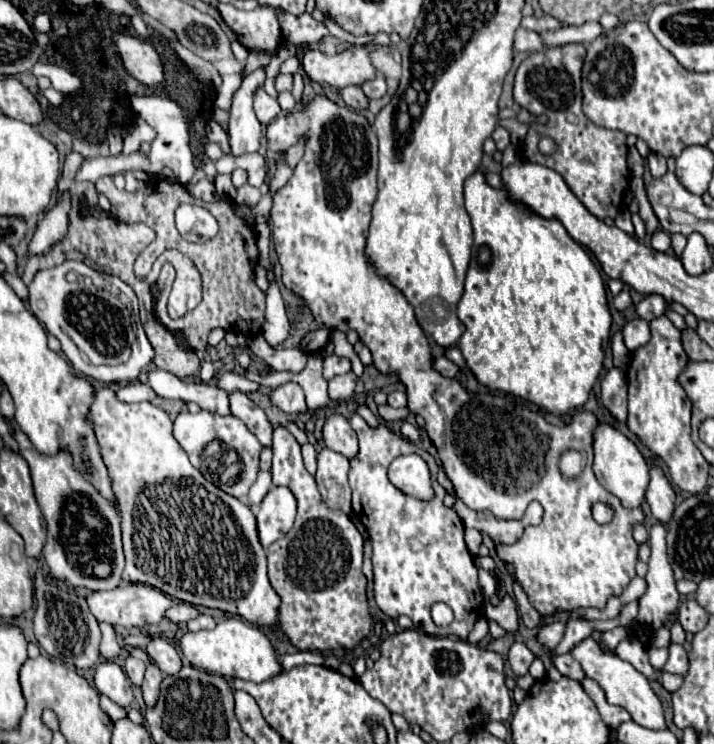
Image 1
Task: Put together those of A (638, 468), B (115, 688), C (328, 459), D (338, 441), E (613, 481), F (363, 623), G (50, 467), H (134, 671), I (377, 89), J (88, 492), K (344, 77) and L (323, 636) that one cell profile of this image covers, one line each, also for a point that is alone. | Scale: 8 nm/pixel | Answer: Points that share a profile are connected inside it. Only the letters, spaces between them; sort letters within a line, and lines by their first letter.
A E
B
C
D
F L
G J
H
I
K

